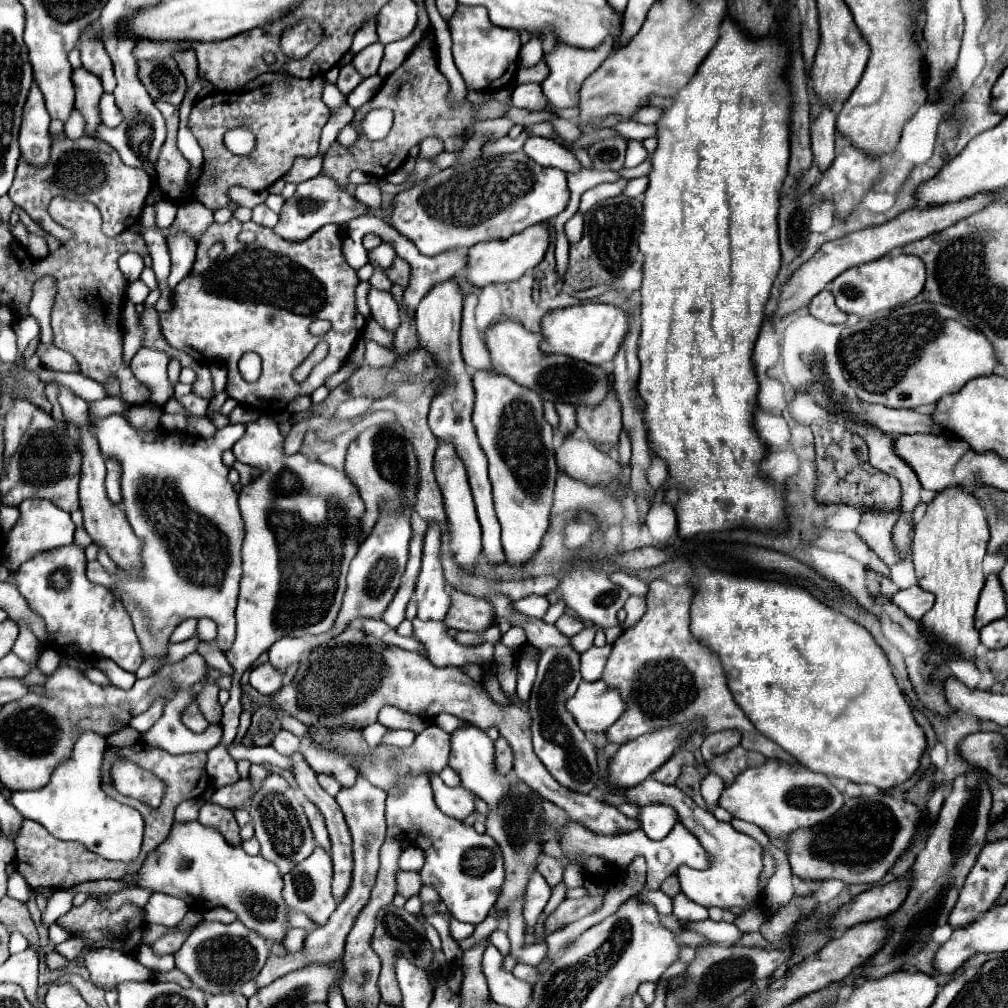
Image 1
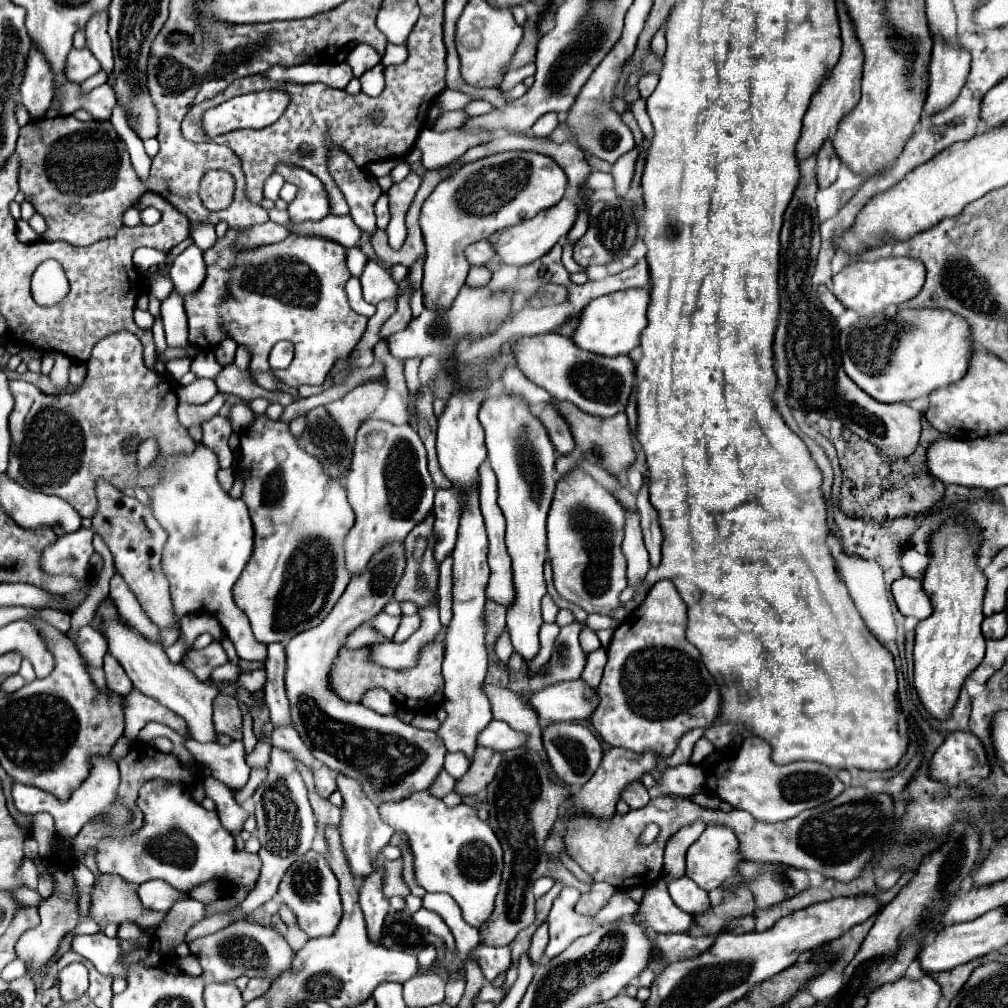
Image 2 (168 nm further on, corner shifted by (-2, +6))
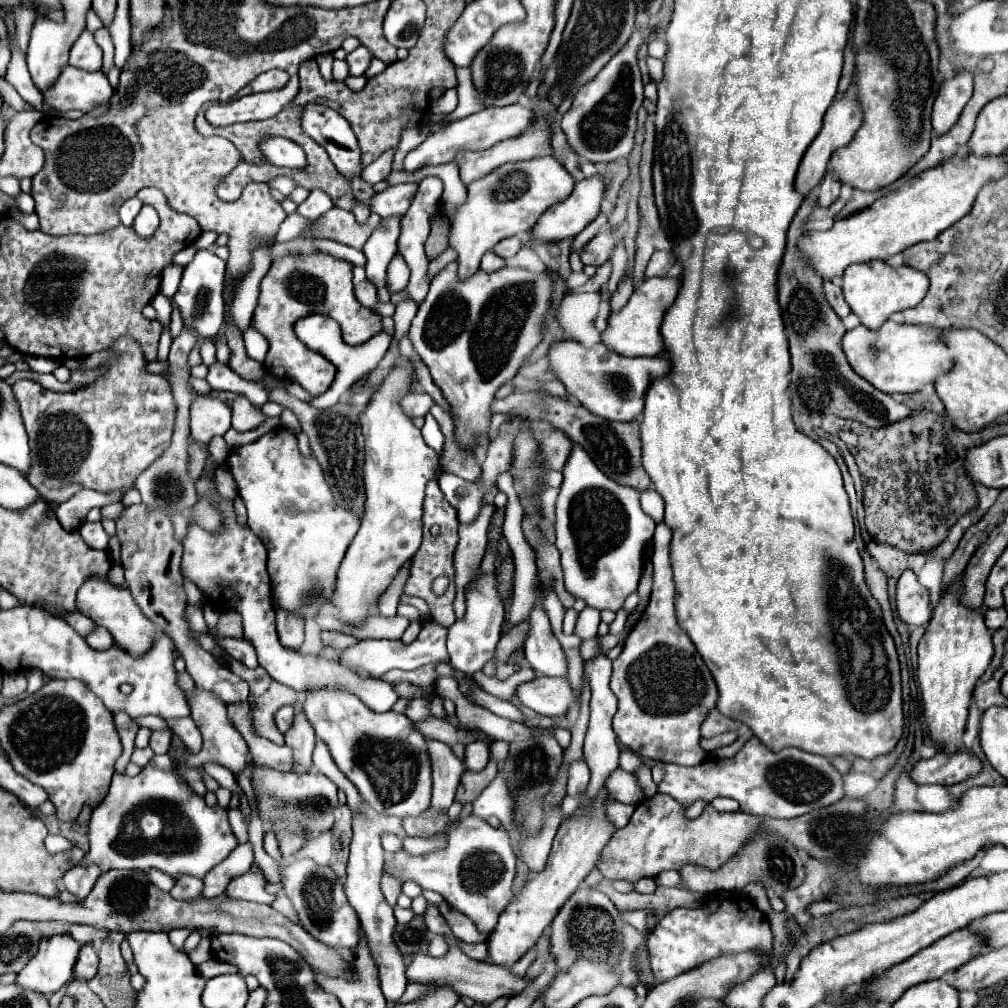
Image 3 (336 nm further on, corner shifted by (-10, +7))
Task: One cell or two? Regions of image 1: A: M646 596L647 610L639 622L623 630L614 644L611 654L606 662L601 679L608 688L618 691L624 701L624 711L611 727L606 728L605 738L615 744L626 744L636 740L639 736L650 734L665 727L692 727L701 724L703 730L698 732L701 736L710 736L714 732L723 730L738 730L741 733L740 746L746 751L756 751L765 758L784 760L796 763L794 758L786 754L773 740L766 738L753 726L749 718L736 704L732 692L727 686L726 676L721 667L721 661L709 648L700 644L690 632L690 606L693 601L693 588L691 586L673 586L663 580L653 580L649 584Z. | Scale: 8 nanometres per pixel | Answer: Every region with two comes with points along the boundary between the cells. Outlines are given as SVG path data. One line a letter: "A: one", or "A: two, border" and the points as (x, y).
A: one

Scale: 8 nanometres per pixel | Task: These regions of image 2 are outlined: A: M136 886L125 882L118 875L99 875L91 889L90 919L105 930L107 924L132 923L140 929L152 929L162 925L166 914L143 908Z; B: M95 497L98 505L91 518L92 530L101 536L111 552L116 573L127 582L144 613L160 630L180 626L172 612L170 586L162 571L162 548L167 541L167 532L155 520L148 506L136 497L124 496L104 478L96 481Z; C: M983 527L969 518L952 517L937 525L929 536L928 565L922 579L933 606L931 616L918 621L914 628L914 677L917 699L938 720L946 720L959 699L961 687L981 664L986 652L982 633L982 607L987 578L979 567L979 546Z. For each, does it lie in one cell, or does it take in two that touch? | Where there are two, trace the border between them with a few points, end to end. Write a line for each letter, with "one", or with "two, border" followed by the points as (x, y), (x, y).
A: one
B: one
C: one

